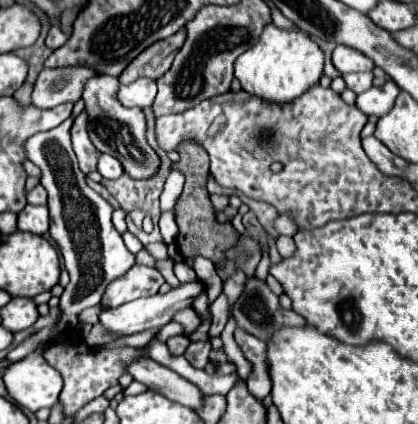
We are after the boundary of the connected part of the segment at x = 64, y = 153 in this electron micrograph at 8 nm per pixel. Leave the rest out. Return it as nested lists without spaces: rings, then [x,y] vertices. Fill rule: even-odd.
[[[68,117],[62,125],[32,135],[24,143],[26,159],[42,171],[42,187],[48,194],[48,209],[50,216],[49,235],[56,241],[64,267],[70,273],[70,283],[66,285],[60,297],[60,319],[54,327],[52,341],[62,343],[62,335],[72,333],[78,325],[78,315],[86,307],[94,307],[100,303],[104,289],[118,277],[122,277],[132,265],[134,255],[126,249],[120,233],[112,225],[114,207],[92,191],[86,183],[86,175],[80,171],[76,155],[70,145],[70,127],[74,117]]]

